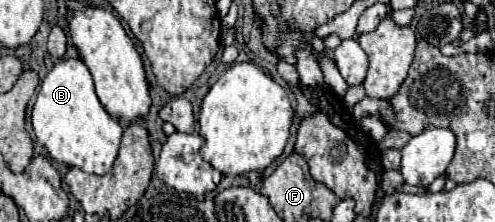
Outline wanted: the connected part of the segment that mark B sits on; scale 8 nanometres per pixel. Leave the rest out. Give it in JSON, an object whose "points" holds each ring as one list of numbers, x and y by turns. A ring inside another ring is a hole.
{"points":[[73,58,55,64,43,78,31,112,31,126,37,142,49,152,51,160,89,174,105,174,113,168,123,134,121,122,113,120,101,106,91,72,81,60]]}

